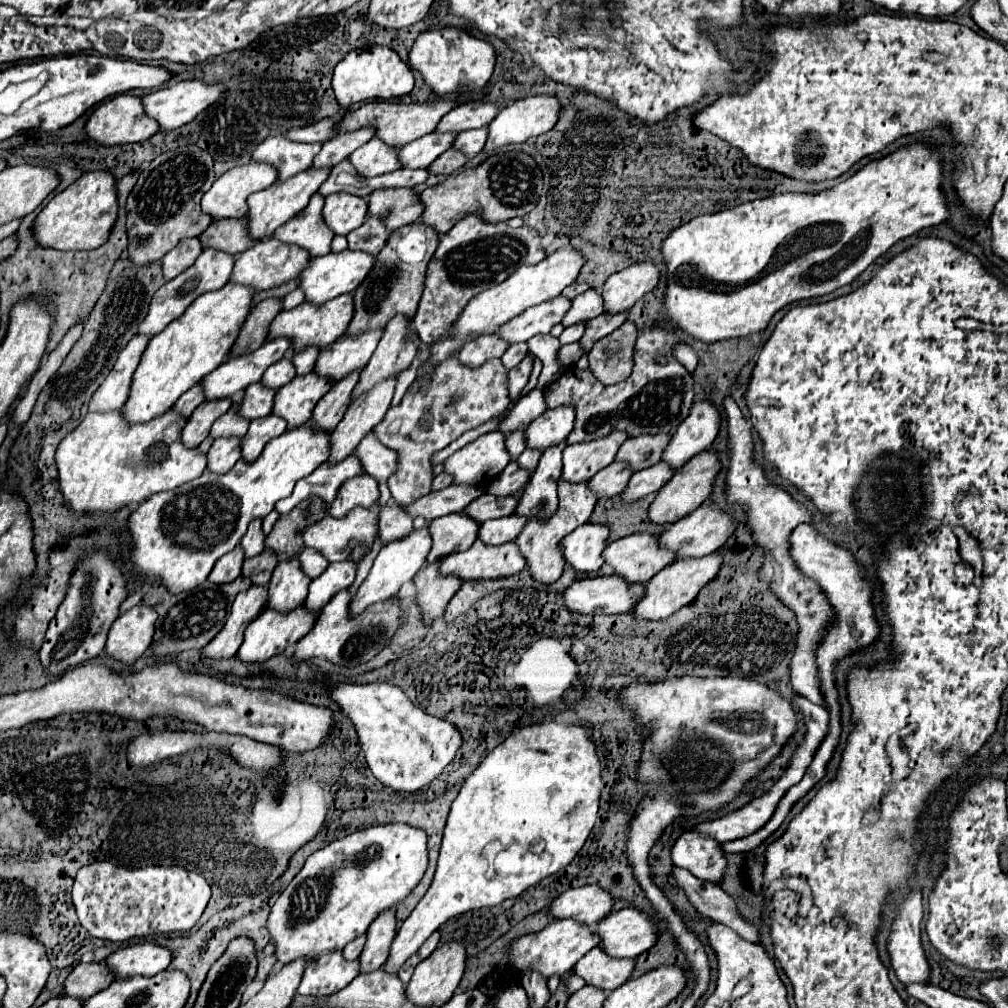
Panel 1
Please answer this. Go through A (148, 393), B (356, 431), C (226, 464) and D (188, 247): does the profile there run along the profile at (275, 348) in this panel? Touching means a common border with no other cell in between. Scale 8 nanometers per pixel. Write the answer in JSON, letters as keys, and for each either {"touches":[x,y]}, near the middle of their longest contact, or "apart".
{"A":{"touches":[215,367]},"B":"apart","C":"apart","D":"apart"}

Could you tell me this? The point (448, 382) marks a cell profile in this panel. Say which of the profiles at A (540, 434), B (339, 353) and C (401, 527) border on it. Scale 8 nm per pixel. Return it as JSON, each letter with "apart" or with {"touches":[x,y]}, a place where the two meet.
{"A":"apart","B":"apart","C":{"touches":[398,503]}}

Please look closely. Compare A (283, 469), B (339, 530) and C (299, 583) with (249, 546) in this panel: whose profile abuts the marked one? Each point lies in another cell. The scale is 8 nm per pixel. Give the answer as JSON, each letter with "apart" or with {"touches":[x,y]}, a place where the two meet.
{"A":{"touches":[247,526]},"B":"apart","C":"apart"}

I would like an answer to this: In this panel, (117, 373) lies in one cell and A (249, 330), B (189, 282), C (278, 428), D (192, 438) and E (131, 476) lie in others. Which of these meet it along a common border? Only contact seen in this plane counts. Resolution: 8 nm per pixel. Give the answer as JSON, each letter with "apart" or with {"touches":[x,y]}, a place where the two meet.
{"A":"apart","B":{"touches":[144,334]},"C":"apart","D":"apart","E":{"touches":[104,411]}}

